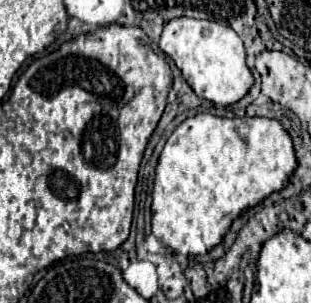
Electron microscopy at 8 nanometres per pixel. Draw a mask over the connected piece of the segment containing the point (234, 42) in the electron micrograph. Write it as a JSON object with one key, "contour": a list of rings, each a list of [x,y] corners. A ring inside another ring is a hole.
{"contour":[[[187,16],[173,18],[161,32],[159,48],[177,64],[195,94],[207,98],[213,104],[231,106],[239,102],[253,86],[253,74],[245,64],[243,42],[229,26]]]}

